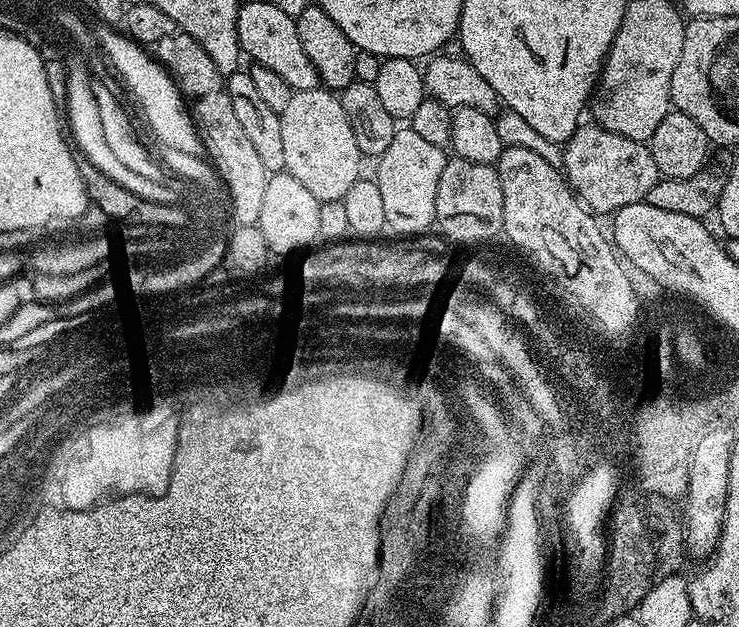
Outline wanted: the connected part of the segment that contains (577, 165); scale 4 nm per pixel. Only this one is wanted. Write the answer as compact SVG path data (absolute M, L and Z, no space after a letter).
M595 122L581 123L563 145L562 169L572 191L593 213L611 214L622 206L641 203L650 194L650 186L662 179L647 143L622 138Z

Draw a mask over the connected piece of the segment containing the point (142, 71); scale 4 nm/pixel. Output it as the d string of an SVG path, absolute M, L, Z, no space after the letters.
M104 26L99 29L103 35L104 44L107 44L110 58L113 59L115 66L128 91L140 103L140 108L144 111L144 116L148 119L148 124L152 127L152 132L161 140L160 144L165 148L171 148L203 157L205 155L204 143L202 138L196 132L196 127L192 121L192 115L184 107L184 97L176 88L168 71L160 64L155 55L148 56L143 47L129 40L123 31L113 30L111 27Z

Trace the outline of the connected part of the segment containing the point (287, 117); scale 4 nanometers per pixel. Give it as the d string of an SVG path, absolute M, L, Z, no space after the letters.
M323 86L293 92L286 110L279 113L286 157L284 171L298 178L298 182L302 182L302 186L306 186L306 190L310 190L310 194L322 202L343 200L346 190L361 179L362 157L358 142L354 142L354 130L350 130L346 110L342 110L339 95Z

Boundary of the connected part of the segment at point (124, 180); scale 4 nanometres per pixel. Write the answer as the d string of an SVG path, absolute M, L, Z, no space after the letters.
M82 64L80 66L67 67L67 69L70 110L68 111L66 124L67 127L72 127L73 137L71 136L71 139L74 141L75 147L80 148L82 154L86 154L86 158L90 158L90 162L94 162L94 166L98 166L98 170L102 170L102 174L106 174L106 178L114 178L114 182L118 182L118 186L123 186L125 190L130 190L130 194L138 194L138 198L142 198L151 204L175 206L178 202L178 188L176 186L165 181L154 181L151 178L145 178L144 174L137 174L136 171L130 170L110 150L110 145L106 142L105 131L102 128L98 102L95 101L94 90L92 89L94 80L87 67Z

